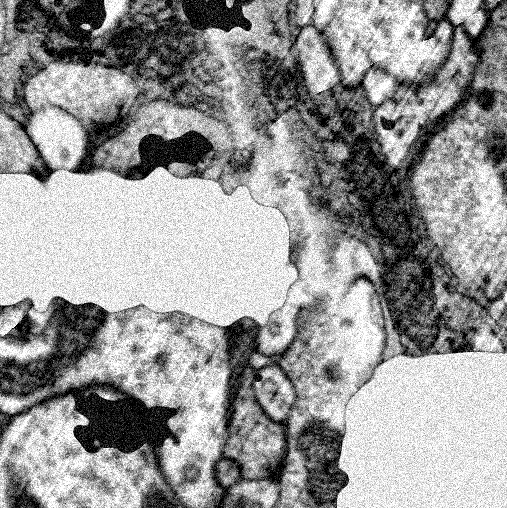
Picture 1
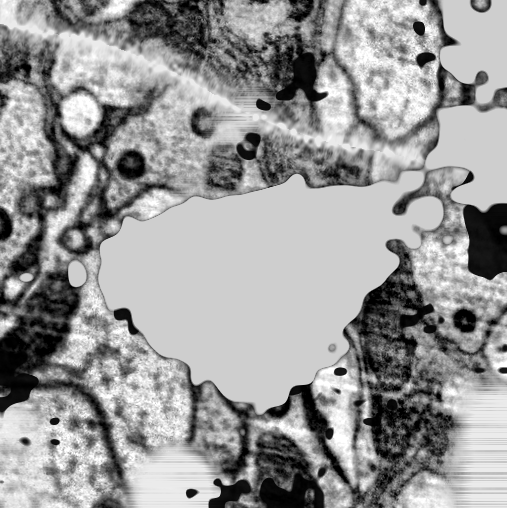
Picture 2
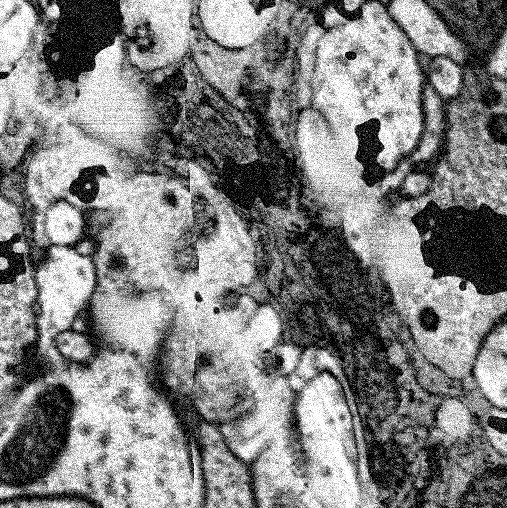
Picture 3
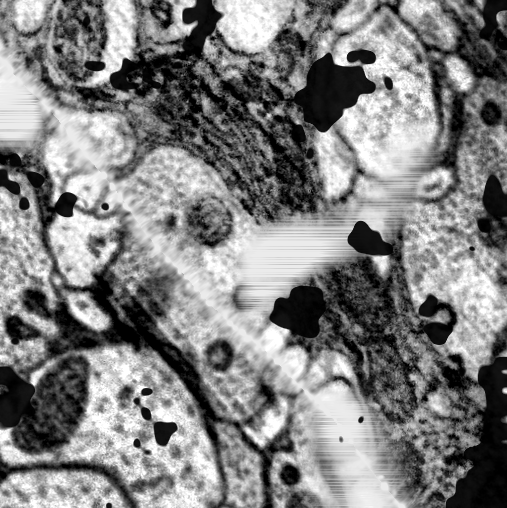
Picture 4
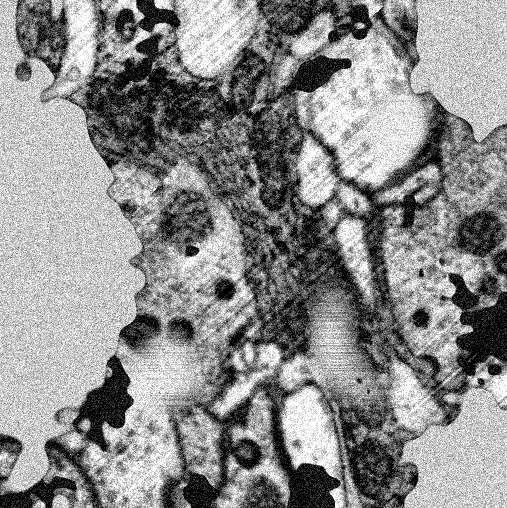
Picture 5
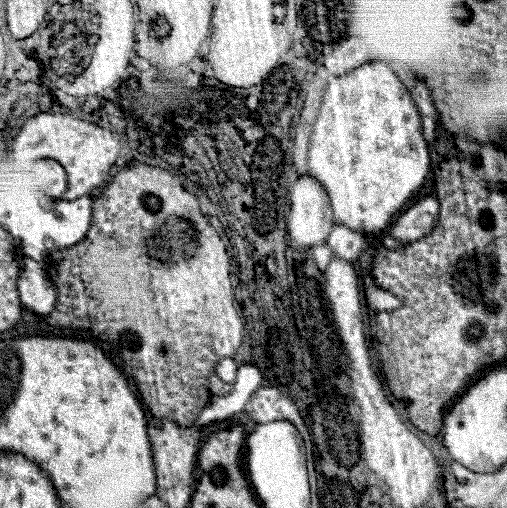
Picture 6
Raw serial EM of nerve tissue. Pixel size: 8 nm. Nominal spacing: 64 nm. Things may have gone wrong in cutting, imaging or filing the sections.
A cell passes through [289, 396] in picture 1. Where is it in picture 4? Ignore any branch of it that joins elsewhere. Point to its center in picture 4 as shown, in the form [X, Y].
[269, 425]

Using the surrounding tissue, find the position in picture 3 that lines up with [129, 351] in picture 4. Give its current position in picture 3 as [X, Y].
[112, 388]

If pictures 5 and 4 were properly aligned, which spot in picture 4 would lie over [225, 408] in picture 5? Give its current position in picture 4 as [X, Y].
[266, 430]

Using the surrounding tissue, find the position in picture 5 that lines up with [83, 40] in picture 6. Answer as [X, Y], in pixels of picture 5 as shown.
[48, 52]

